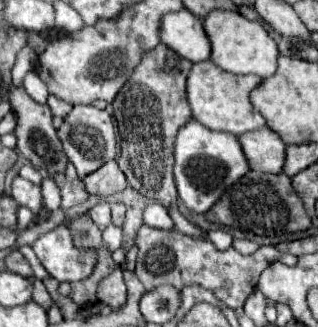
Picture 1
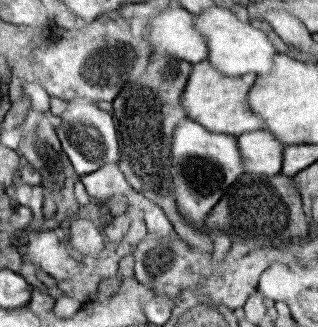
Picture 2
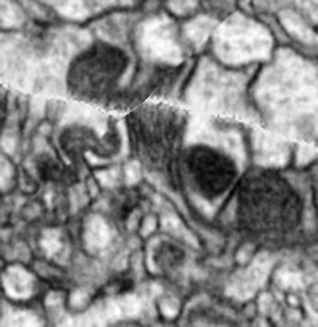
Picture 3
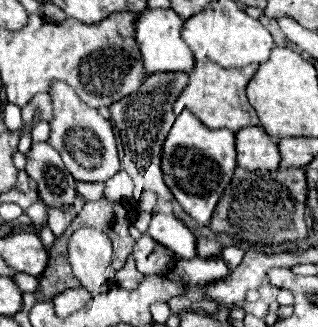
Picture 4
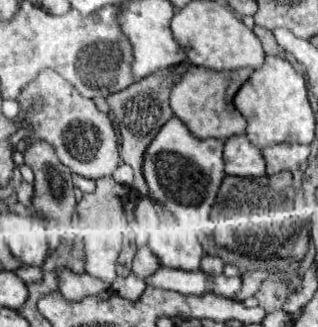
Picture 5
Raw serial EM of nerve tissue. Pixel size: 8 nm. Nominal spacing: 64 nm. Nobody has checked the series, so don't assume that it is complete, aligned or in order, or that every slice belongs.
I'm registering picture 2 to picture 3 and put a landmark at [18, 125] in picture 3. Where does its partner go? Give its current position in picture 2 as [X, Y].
[22, 117]

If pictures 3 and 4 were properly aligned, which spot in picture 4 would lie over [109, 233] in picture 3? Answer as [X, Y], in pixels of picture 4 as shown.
[94, 246]

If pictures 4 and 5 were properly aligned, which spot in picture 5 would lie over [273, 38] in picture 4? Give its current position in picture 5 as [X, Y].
[264, 45]

